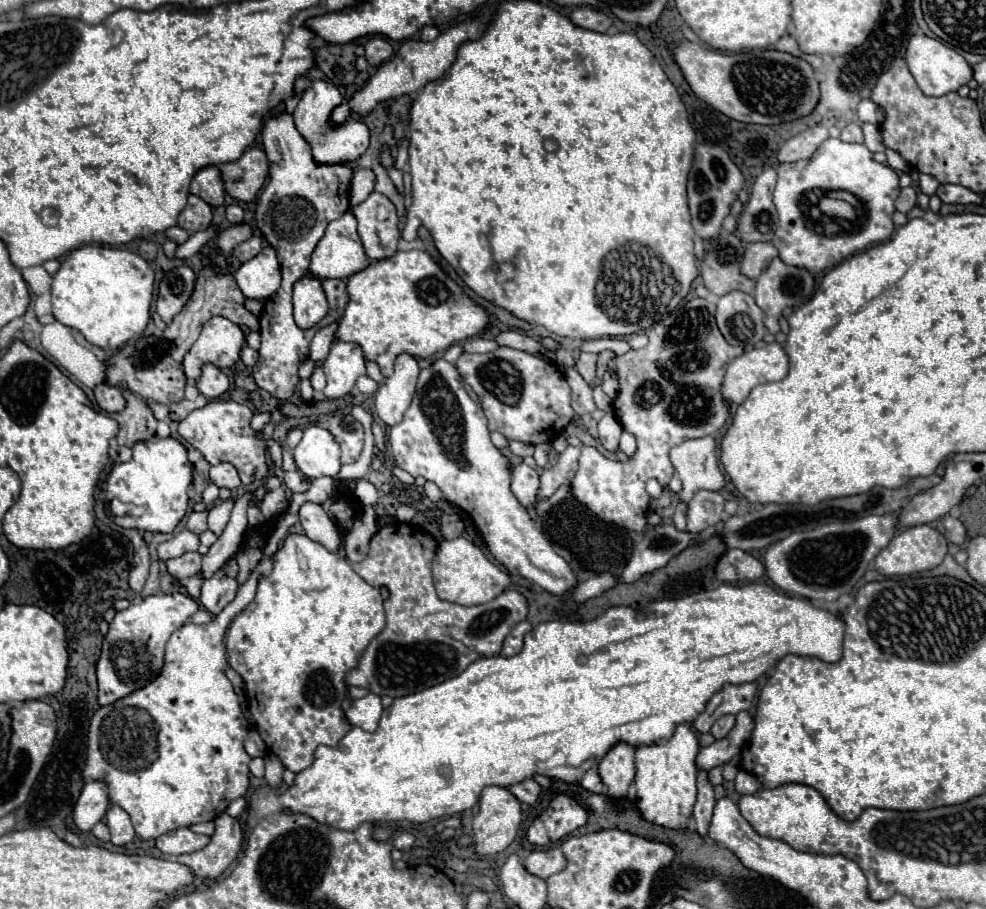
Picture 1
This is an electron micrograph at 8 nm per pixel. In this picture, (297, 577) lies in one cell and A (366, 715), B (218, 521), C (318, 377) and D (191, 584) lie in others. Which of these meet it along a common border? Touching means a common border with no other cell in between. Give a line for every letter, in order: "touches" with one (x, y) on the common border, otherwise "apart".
A: touches (347, 719)
B: apart
C: apart
D: apart

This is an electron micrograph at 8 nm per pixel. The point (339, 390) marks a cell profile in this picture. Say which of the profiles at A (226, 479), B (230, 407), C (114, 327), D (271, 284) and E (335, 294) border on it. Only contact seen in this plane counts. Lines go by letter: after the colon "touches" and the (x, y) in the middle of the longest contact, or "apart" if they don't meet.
A: apart
B: apart
C: apart
D: apart
E: apart

